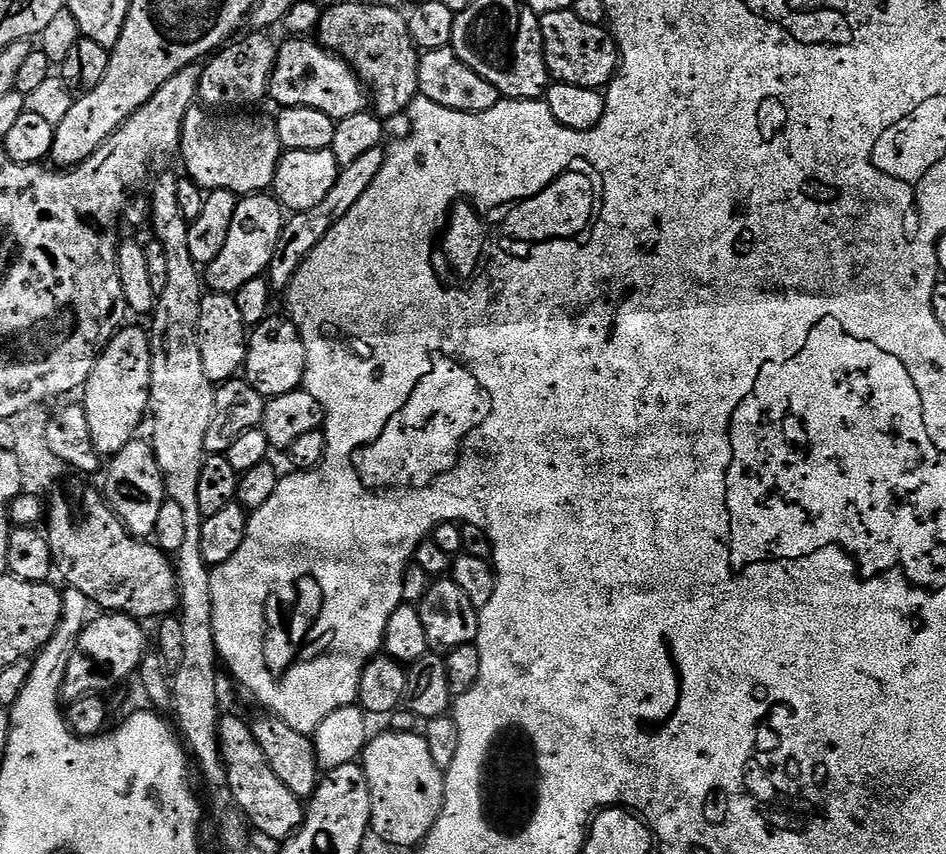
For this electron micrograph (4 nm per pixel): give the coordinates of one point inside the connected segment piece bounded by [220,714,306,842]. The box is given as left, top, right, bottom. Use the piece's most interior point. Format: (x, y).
(271, 807)

